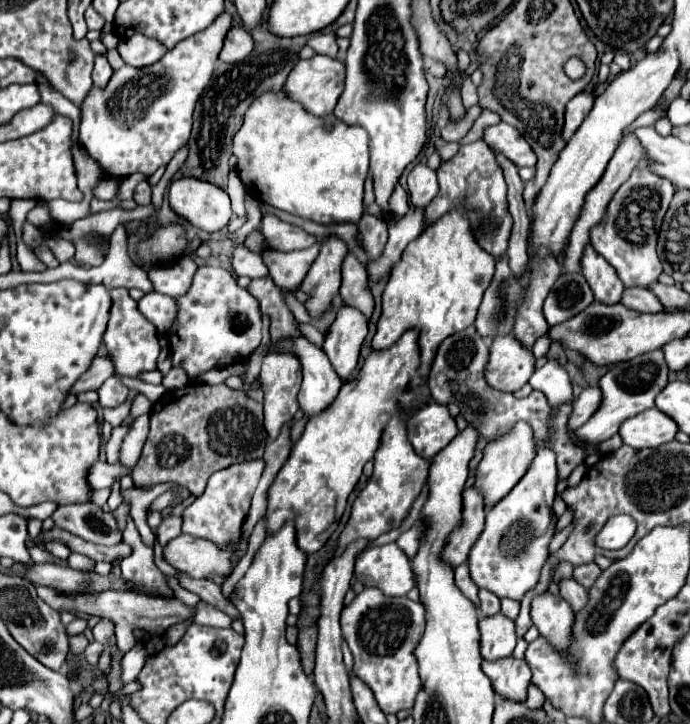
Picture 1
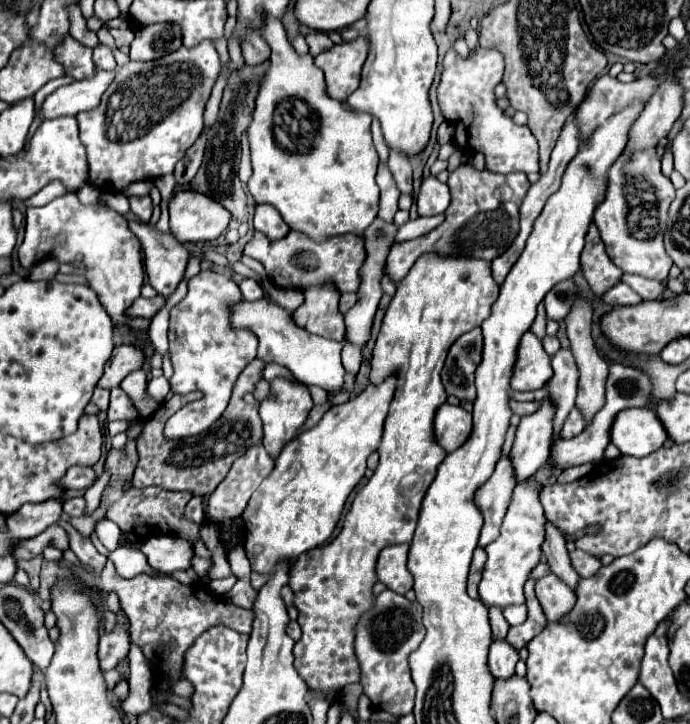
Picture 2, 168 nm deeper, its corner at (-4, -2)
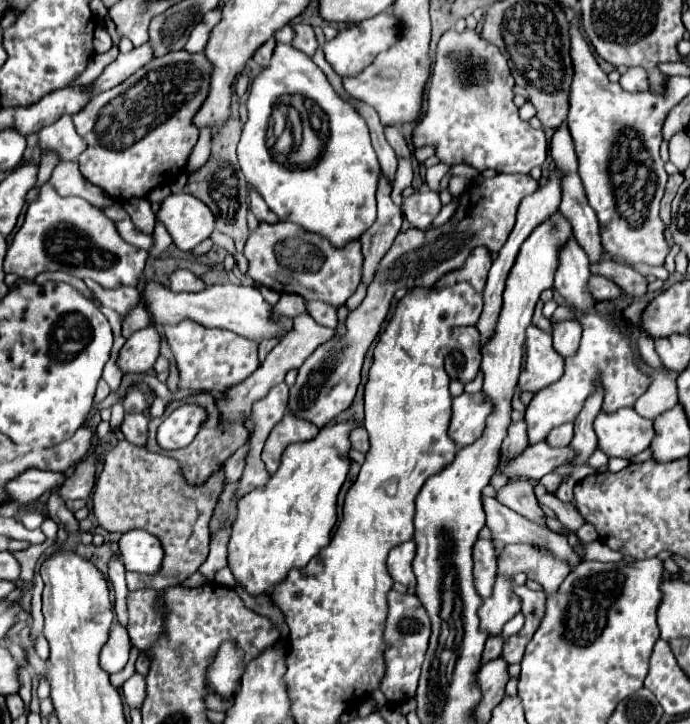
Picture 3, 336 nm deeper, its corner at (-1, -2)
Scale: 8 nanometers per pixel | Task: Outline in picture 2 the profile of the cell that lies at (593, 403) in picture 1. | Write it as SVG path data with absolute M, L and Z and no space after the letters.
M574 407L574 409L570 411L564 427L562 427L562 439L572 439L574 435L578 435L578 433L582 433L582 431L584 431L584 417L582 417L580 409Z

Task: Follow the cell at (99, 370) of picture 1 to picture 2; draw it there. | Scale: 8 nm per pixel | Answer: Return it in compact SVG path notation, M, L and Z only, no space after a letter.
M118 345L114 347L114 353L110 357L110 361L106 363L106 369L104 369L104 375L102 379L98 381L100 387L104 389L112 389L112 387L118 387L120 381L136 371L136 369L142 369L144 365L144 351L136 345Z

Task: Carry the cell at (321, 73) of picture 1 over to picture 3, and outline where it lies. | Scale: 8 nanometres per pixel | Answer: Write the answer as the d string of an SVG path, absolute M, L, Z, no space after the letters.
M379 13L371 19L347 27L335 39L327 41L323 45L325 59L339 77L357 77L365 67L369 67L369 63L375 59L379 51L385 51L387 47L391 47L391 43L395 43L397 33L399 31L395 31L395 19L391 19L387 13Z

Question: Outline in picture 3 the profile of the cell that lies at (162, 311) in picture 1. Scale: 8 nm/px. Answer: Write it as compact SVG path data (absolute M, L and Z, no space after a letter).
M85 279L85 283L95 293L95 297L103 303L103 307L117 311L121 317L125 317L139 303L139 291L135 287L119 287L115 291L107 291L107 289L101 289L91 279Z

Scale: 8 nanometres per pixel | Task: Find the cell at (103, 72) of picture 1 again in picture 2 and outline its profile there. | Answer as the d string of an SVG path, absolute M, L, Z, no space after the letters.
M106 45L94 47L94 65L96 65L98 69L106 69L106 71L116 69L114 53L110 51L110 47L106 47Z

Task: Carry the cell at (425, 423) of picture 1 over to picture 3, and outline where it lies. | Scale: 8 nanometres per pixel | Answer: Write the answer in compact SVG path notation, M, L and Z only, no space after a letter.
M463 393L453 399L453 415L449 423L449 437L457 447L467 447L481 437L485 417L491 413L491 403L483 401L483 395Z

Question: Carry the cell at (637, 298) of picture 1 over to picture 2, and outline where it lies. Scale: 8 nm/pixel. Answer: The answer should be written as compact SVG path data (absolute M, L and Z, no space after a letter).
M618 283L614 287L610 287L610 291L606 291L602 295L602 301L608 305L636 305L640 303L640 295L636 291L632 291L626 283Z

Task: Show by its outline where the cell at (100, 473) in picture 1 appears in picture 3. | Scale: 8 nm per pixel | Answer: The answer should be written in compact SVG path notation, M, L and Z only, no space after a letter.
M27 469L19 479L13 479L13 483L7 483L7 491L15 495L13 501L27 503L31 499L41 497L43 493L51 493L53 489L61 487L67 477L63 473L53 471L41 471L41 469Z

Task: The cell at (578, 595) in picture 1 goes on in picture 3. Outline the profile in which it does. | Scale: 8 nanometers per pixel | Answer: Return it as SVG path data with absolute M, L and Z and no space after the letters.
M509 481L505 485L505 489L499 489L497 499L507 505L509 509L513 509L515 513L523 515L525 519L537 523L537 525L545 525L545 513L533 493L533 485L527 481Z

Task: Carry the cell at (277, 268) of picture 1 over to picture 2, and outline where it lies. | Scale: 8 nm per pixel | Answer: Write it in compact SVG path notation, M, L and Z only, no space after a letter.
M434 215L434 217L418 217L416 221L408 221L398 229L396 241L406 241L406 239L416 239L432 231L444 221L444 215Z

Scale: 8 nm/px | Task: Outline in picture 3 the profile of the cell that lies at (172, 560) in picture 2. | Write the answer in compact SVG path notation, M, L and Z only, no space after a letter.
M145 531L123 533L119 541L119 549L125 569L137 573L157 573L165 557L161 541Z

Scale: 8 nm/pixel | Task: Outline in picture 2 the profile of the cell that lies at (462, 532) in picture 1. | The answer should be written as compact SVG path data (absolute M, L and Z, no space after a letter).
M506 455L498 461L492 477L476 491L476 503L484 515L480 547L486 547L490 541L498 537L514 487L516 487L514 469L510 467L510 455Z

